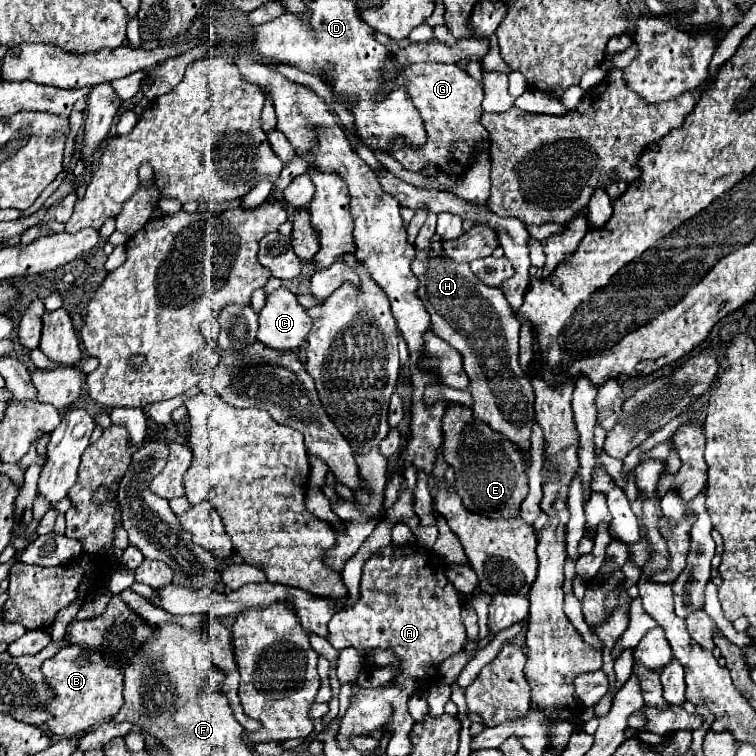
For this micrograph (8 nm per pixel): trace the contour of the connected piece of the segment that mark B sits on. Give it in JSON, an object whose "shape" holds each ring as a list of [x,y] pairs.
{"shape":[[[65,646],[43,662],[41,672],[55,690],[55,698],[47,702],[53,714],[47,728],[53,734],[85,734],[95,722],[111,718],[123,706],[123,674],[117,666],[107,666],[95,652],[85,654],[79,646]]]}

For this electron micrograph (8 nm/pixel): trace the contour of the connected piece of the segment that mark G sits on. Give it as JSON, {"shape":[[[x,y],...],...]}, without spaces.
{"shape":[[[415,64],[405,68],[397,82],[407,86],[409,96],[413,98],[413,104],[425,122],[427,142],[417,150],[403,146],[403,142],[395,142],[391,156],[407,170],[421,170],[425,164],[433,162],[447,174],[463,174],[471,164],[475,142],[489,136],[479,122],[483,114],[483,86],[473,80],[459,64]]]}

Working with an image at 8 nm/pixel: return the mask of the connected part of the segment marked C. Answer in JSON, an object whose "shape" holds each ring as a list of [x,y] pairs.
{"shape":[[[279,288],[267,296],[265,308],[259,312],[259,330],[257,330],[259,342],[263,342],[265,346],[271,346],[279,352],[297,352],[305,344],[309,332],[311,332],[311,318],[307,314],[307,310],[297,302],[293,292]]]}

